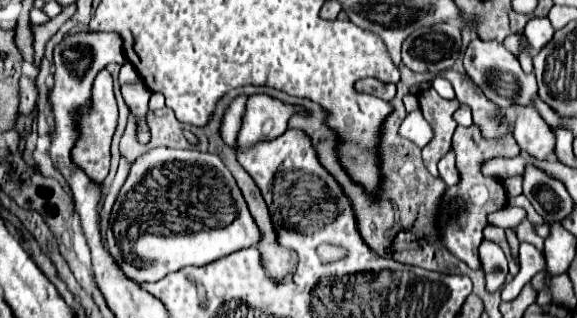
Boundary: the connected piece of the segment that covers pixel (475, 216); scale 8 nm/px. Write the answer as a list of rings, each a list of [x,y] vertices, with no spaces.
[[[474,123],[470,127],[456,127],[452,149],[456,153],[460,181],[454,187],[446,187],[440,207],[438,207],[438,217],[434,219],[434,225],[438,225],[438,229],[440,229],[438,231],[440,243],[454,257],[464,261],[470,269],[480,269],[478,245],[482,241],[482,229],[488,225],[488,215],[494,211],[500,211],[508,203],[502,181],[498,177],[486,177],[482,173],[482,165],[494,157],[510,159],[510,157],[518,155],[520,149],[518,149],[518,143],[514,141],[510,131],[504,133],[504,137],[486,139],[486,137],[482,137],[482,131]]]

